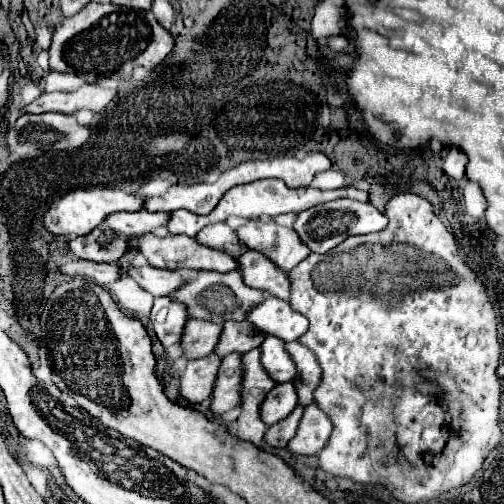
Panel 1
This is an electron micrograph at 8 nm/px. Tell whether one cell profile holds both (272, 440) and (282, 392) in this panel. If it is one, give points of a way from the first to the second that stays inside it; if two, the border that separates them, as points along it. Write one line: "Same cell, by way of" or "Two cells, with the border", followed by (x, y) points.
Two cells, with the border (268, 427), (273, 426), (273, 424), (276, 424), (279, 420), (283, 420), (283, 418), (286, 418), (293, 411), (293, 408), (296, 408), (298, 405)

